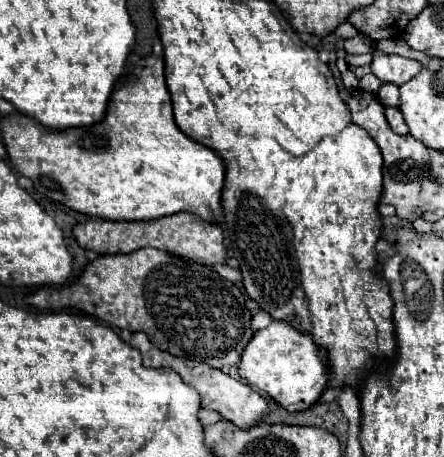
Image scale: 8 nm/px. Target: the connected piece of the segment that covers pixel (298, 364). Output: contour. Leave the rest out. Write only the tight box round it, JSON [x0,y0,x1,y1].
[239,322,329,412]

